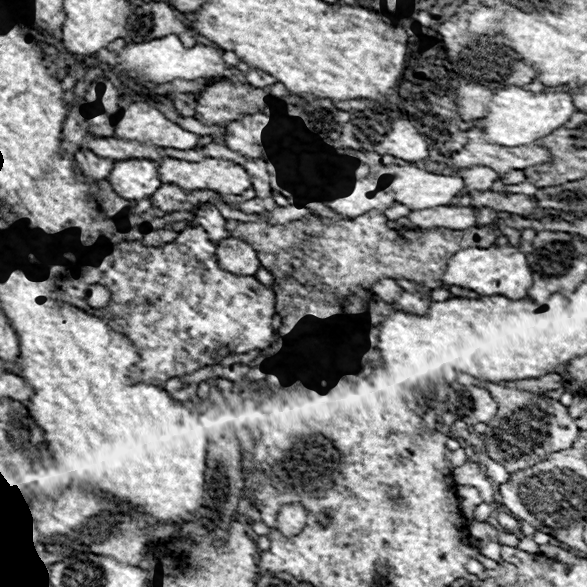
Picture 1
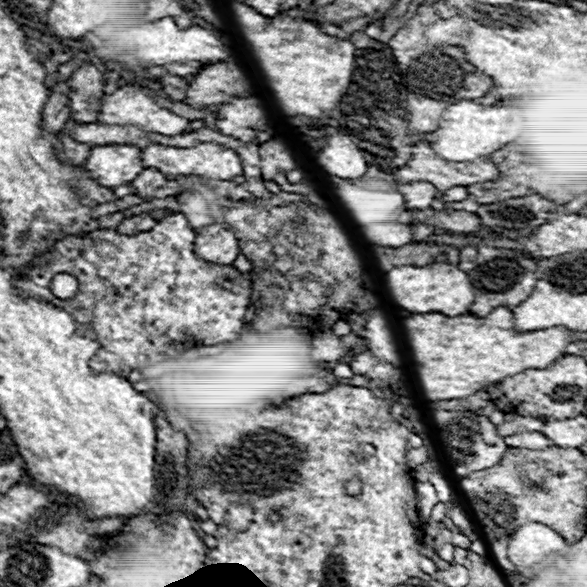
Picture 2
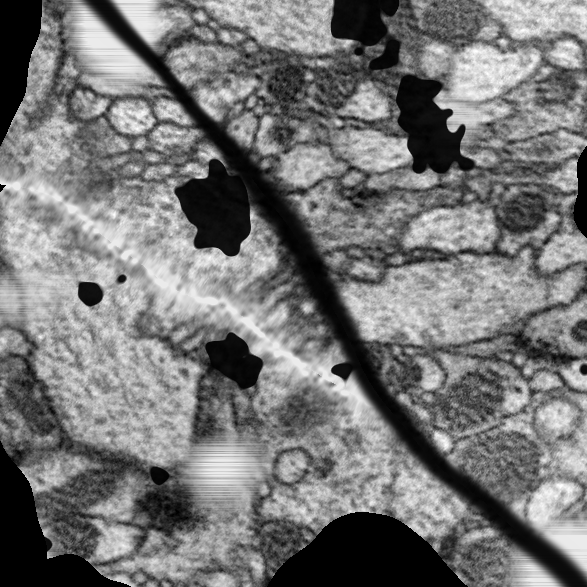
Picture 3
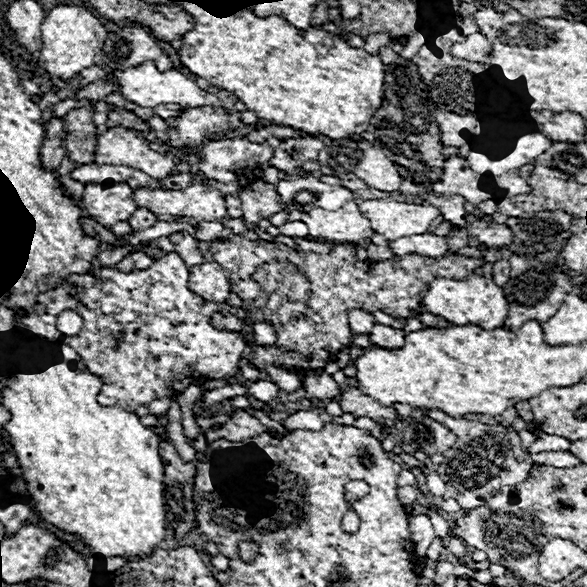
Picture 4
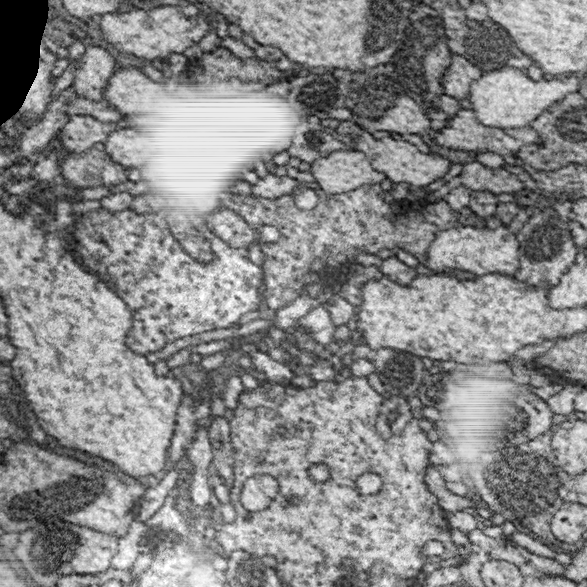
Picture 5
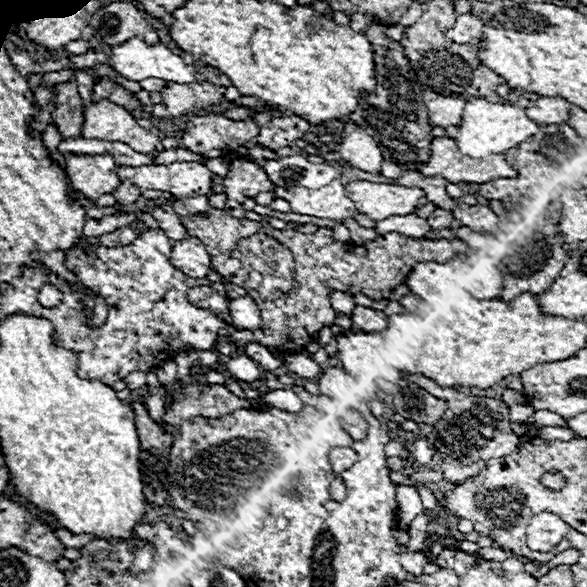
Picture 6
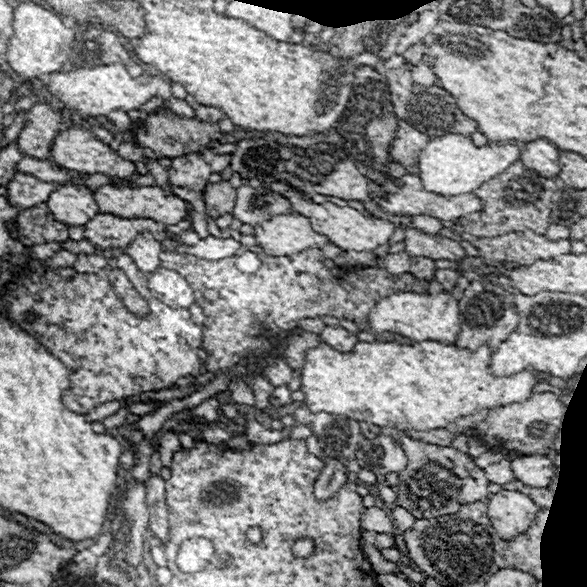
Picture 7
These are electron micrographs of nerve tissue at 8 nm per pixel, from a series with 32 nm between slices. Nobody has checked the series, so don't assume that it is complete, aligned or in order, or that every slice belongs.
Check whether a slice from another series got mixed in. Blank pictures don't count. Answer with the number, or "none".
none

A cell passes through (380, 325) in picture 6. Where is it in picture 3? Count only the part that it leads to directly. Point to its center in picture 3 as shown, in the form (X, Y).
(364, 268)

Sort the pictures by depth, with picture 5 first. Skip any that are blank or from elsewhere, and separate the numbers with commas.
5, 7, 3, 1, 2, 4, 6

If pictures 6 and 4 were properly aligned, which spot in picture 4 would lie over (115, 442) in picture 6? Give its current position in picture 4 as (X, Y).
(138, 468)

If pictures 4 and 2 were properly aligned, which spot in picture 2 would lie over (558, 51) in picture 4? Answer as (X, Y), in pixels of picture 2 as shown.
(542, 34)

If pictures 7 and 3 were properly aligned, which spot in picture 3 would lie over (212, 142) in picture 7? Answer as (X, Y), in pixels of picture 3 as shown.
(239, 66)

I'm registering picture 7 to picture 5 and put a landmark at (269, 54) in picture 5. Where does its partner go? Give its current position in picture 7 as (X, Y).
(213, 116)

